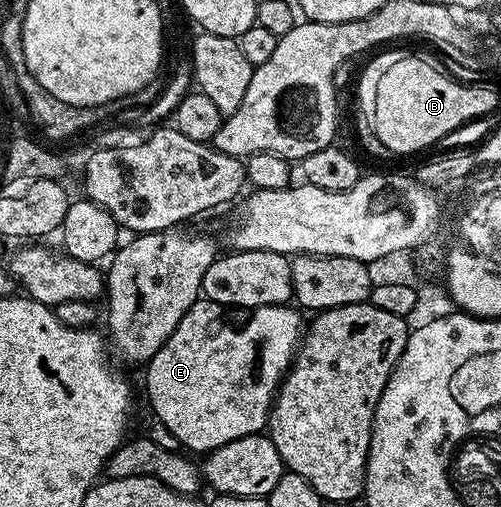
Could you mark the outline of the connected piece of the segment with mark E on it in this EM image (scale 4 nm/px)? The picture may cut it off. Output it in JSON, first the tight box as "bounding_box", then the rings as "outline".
{"bounding_box":[144,297,304,453],"outline":[[[199,297],[190,306],[188,313],[184,313],[184,317],[180,321],[180,325],[176,325],[172,337],[168,337],[168,341],[164,341],[162,348],[151,357],[149,363],[145,364],[144,371],[146,371],[146,395],[150,398],[151,409],[158,414],[159,421],[170,430],[171,437],[187,447],[182,446],[187,452],[202,451],[201,453],[209,453],[220,449],[221,446],[228,445],[232,441],[236,441],[240,437],[257,435],[267,430],[270,422],[270,409],[274,405],[275,395],[278,394],[278,385],[286,378],[286,373],[290,370],[298,344],[304,334],[304,319],[302,323],[301,314],[303,315],[303,312],[294,305],[264,305],[263,307],[253,308],[247,314],[250,316],[242,323],[241,317],[238,316],[241,314],[231,314],[222,304],[214,303],[211,299],[205,297]]]}

